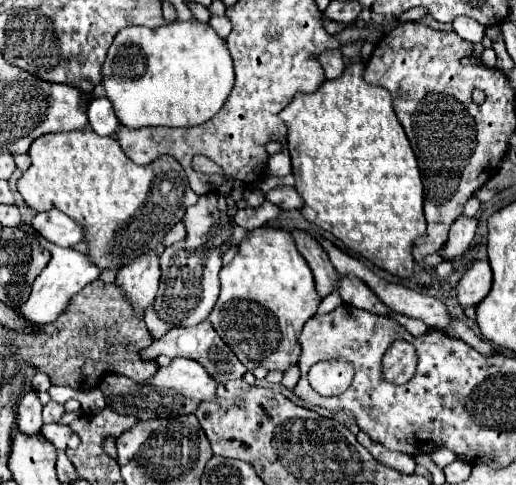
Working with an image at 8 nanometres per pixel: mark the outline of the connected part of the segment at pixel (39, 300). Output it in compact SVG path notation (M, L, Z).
M40 237L41 244L44 248L51 252L51 262L45 266L45 270L37 276L37 280L33 282L33 290L29 294L29 300L21 306L21 316L27 322L35 322L35 324L49 324L55 318L59 318L59 314L63 314L63 310L67 308L69 300L89 282L97 280L101 270L97 266L93 266L87 258L87 254L81 254L73 248L61 248L55 246L52 242Z

